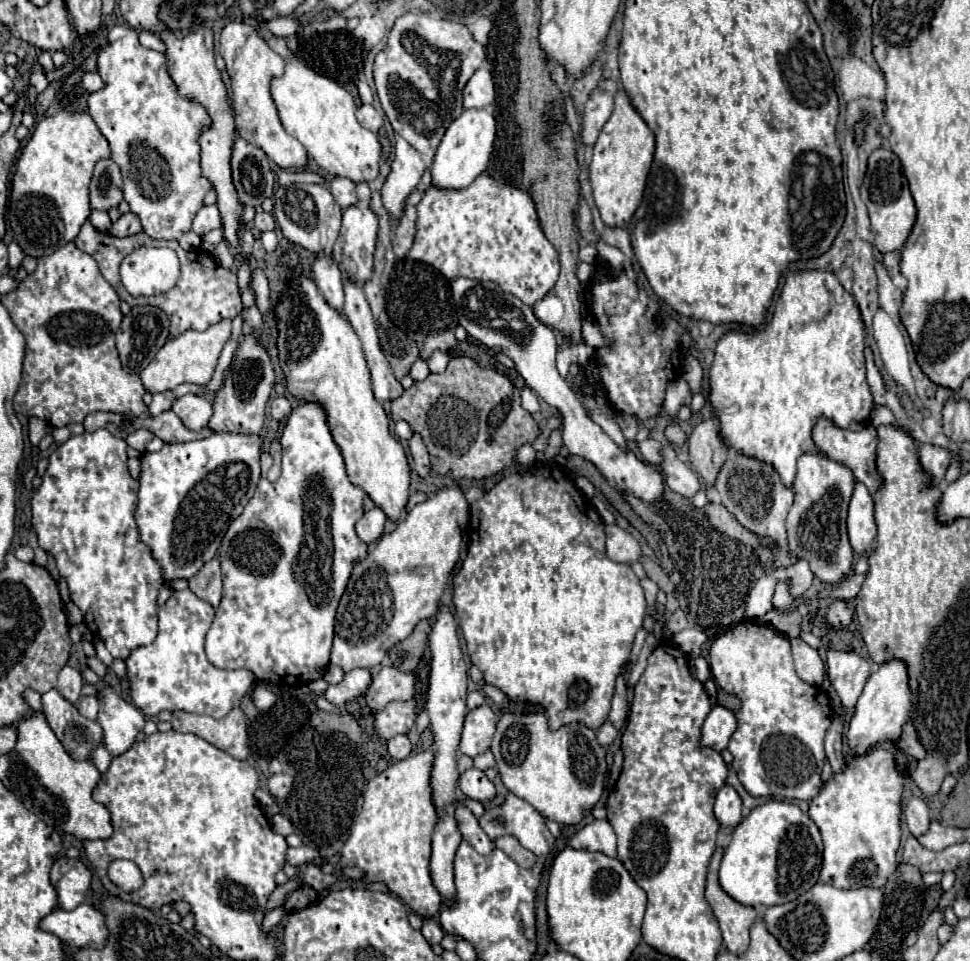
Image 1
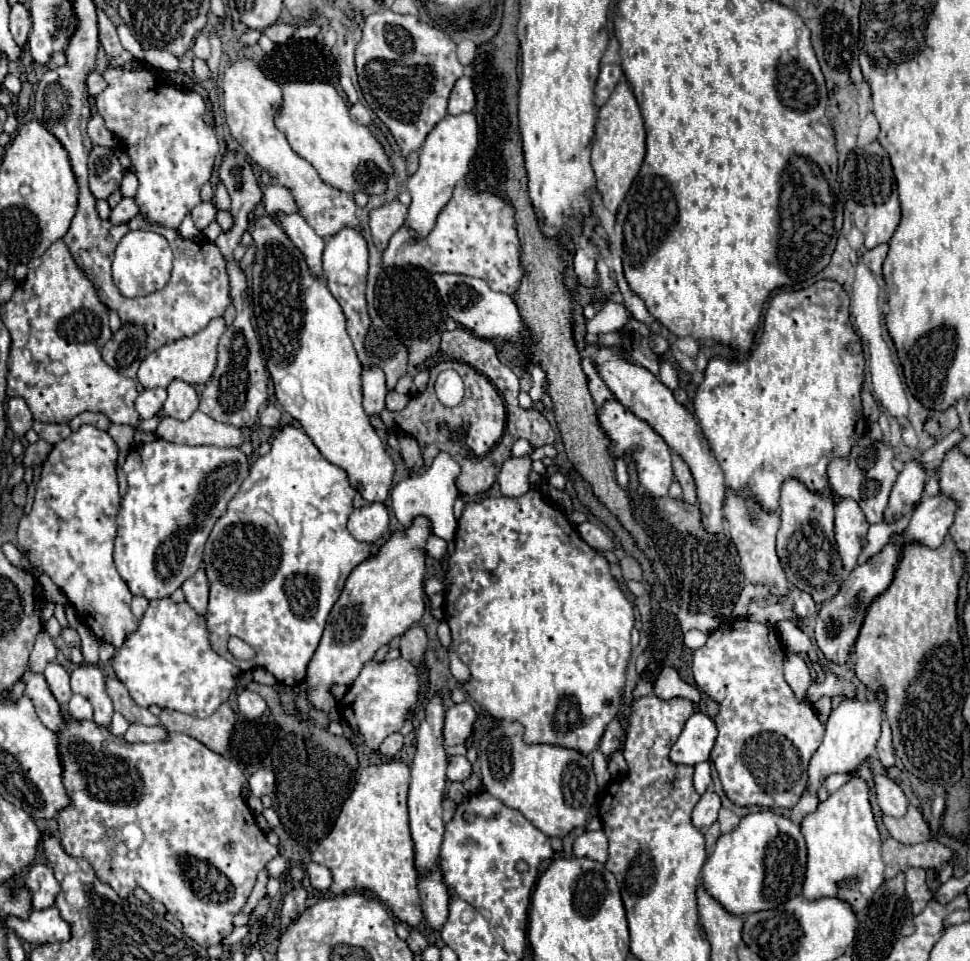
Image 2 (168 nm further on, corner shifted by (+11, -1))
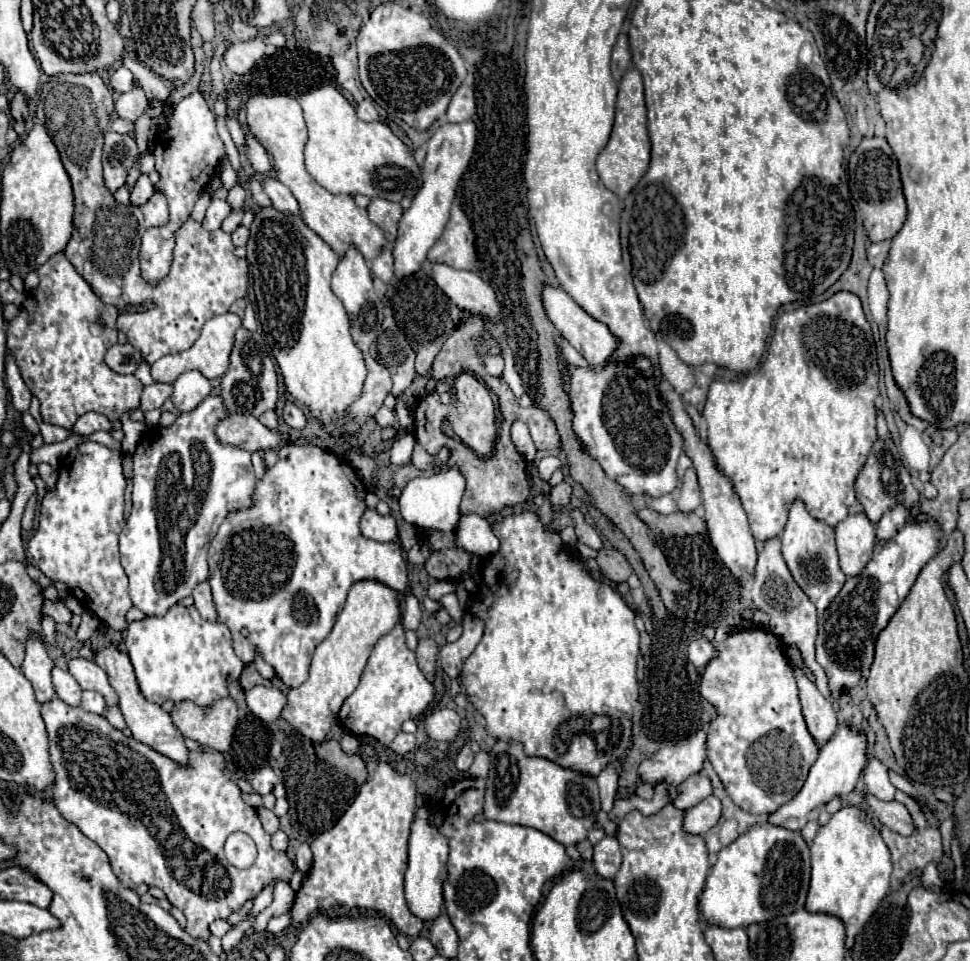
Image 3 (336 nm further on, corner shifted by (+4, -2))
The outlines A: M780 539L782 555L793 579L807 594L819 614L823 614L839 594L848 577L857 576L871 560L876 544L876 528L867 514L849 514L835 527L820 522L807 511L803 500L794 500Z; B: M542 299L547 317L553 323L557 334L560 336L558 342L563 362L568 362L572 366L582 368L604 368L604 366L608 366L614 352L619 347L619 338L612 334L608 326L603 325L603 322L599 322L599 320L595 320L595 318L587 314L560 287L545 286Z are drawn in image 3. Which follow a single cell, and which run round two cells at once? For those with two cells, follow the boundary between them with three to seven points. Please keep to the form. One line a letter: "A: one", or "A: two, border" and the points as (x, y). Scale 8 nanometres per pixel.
A: two, border (834, 527), (838, 563), (840, 569), (848, 576)
B: two, border (560, 338), (566, 339), (590, 366)

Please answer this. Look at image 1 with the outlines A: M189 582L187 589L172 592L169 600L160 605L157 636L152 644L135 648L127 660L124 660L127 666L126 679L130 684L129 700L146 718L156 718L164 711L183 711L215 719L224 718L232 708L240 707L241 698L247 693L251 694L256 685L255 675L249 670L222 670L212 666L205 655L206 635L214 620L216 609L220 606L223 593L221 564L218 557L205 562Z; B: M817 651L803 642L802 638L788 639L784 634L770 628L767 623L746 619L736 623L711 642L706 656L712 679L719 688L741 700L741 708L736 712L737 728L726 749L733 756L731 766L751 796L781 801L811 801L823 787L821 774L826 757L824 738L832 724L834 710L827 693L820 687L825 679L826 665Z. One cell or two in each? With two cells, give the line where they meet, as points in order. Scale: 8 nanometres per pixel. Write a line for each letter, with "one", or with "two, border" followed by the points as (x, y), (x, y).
A: two, border (188, 588), (202, 599), (215, 609)
B: two, border (789, 639), (795, 672), (804, 681), (819, 687)

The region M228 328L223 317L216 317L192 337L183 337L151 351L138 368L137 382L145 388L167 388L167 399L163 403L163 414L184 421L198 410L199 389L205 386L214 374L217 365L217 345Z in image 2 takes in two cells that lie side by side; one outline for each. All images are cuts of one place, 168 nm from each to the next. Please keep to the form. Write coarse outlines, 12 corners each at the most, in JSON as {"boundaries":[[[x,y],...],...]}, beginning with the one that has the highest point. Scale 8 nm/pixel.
{"boundaries":[[[216,317],[192,337],[149,352],[138,368],[145,388],[181,379],[205,386],[228,326]],[[174,379],[163,414],[184,421],[198,410],[199,389]]]}

